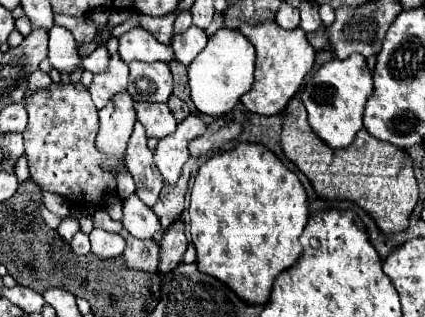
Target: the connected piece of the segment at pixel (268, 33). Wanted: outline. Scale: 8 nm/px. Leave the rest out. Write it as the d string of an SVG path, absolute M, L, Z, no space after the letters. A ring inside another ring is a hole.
M275 21L243 25L239 31L255 45L257 61L255 61L255 83L249 93L241 97L241 103L259 115L277 115L285 109L287 101L299 91L305 75L313 69L315 49L309 45L305 31L301 27L293 31L281 29Z

